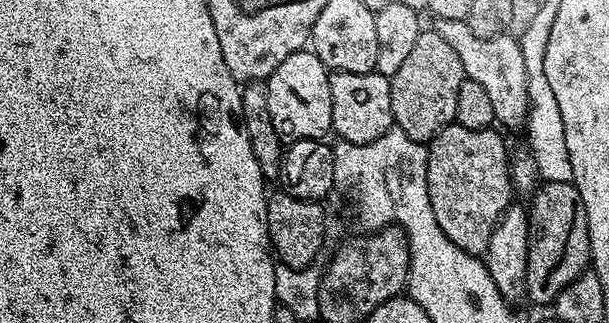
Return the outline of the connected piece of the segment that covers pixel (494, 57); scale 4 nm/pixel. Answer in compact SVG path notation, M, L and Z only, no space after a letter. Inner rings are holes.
M441 18L435 20L433 31L445 38L448 46L461 58L463 75L468 80L478 82L486 91L493 105L496 121L507 128L522 129L527 122L529 110L529 82L525 78L525 62L521 55L521 46L514 35L497 38L477 38L465 20Z

